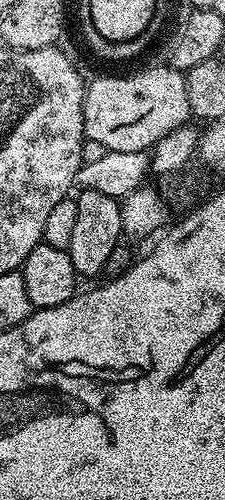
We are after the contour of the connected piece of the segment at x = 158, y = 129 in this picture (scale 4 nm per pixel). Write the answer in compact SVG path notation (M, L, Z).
M150 64L145 68L139 68L133 78L120 80L118 76L110 72L107 73L107 78L94 78L91 82L89 79L82 109L82 133L86 138L104 144L107 151L142 152L149 151L176 128L187 125L191 118L185 73L168 65Z

